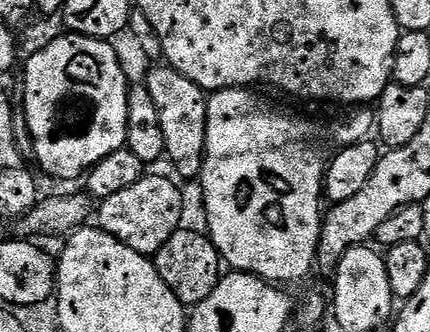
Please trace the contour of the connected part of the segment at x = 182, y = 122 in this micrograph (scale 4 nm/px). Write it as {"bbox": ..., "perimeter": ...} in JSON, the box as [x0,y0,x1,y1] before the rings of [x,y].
{"bbox":[145,66,208,177],"perimeter":[[[162,66],[155,68],[145,77],[149,95],[157,106],[157,115],[161,118],[161,131],[165,134],[166,159],[183,176],[198,177],[203,171],[205,154],[205,134],[207,133],[207,97],[208,93],[198,88],[185,74],[175,68]]]}

